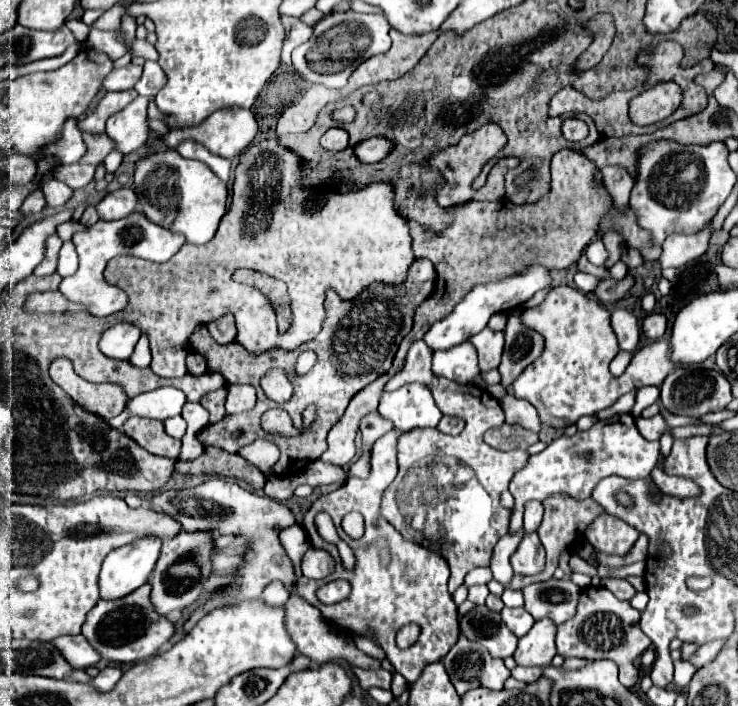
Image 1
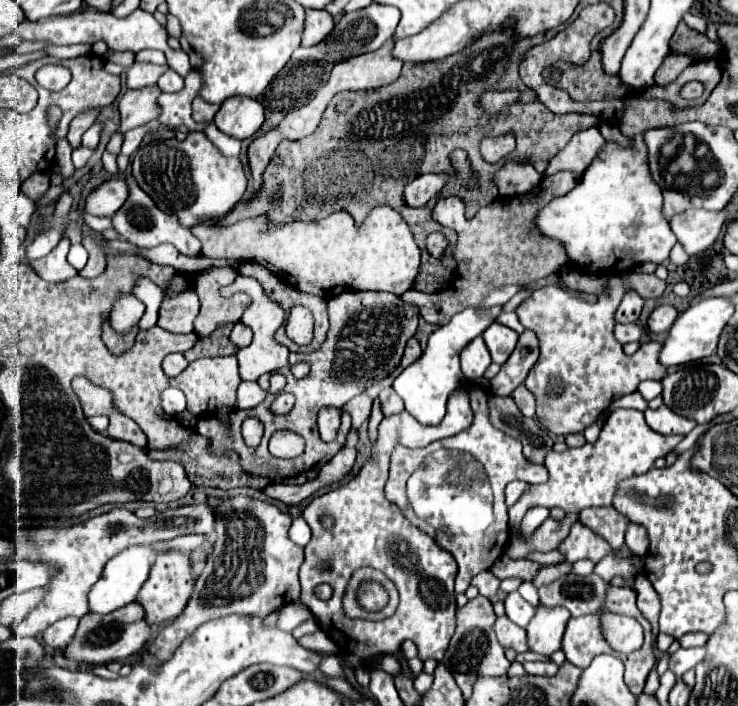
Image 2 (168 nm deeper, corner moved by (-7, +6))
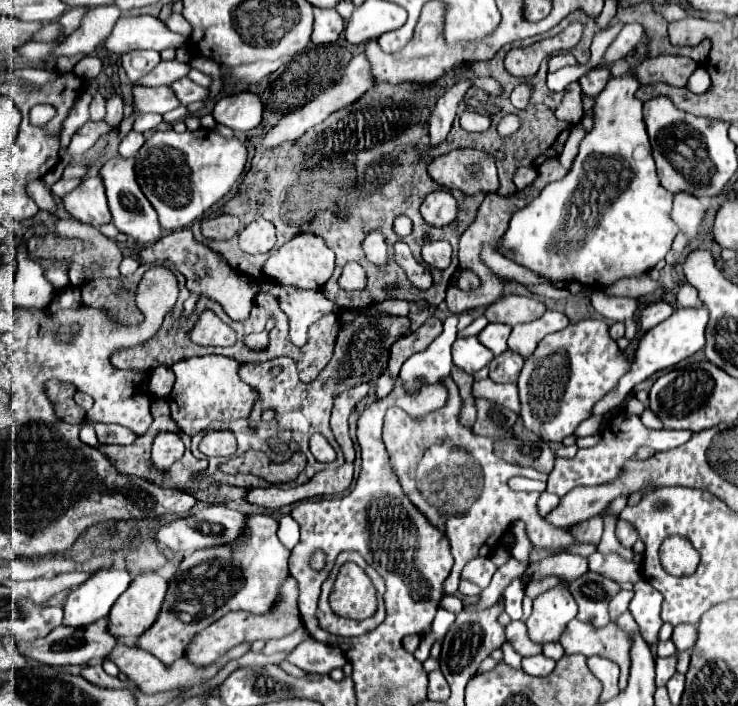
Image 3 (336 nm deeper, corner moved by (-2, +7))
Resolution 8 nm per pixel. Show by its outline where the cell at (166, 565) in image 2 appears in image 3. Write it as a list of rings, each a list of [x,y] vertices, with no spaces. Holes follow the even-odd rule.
[[[155,573],[137,575],[131,581],[131,589],[127,589],[127,593],[123,593],[123,597],[119,597],[119,601],[115,601],[115,605],[111,607],[109,625],[107,625],[109,633],[117,639],[133,639],[133,637],[139,637],[141,633],[145,633],[161,611],[165,591],[167,591],[167,581],[161,575],[155,575]]]

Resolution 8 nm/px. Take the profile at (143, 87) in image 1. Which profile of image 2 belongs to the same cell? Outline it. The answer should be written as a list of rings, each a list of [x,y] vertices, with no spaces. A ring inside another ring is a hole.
[[[142,50],[136,54],[136,60],[138,62],[152,62],[152,64],[160,64],[164,66],[166,64],[166,58],[160,50]]]

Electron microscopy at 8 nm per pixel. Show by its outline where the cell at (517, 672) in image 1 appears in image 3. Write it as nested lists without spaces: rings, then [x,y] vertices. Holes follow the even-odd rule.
[[[535,655],[535,657],[525,657],[523,659],[523,671],[527,675],[549,675],[555,669],[555,661],[545,657],[545,655]]]

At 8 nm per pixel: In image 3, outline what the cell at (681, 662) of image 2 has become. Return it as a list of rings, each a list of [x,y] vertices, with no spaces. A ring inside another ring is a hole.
[[[673,655],[673,657],[665,657],[665,659],[657,657],[655,661],[657,661],[657,667],[655,667],[655,673],[657,673],[657,677],[655,677],[655,685],[657,685],[657,687],[667,685],[667,681],[669,681],[669,679],[673,677],[673,673],[675,673],[677,657],[675,657],[675,655]]]

